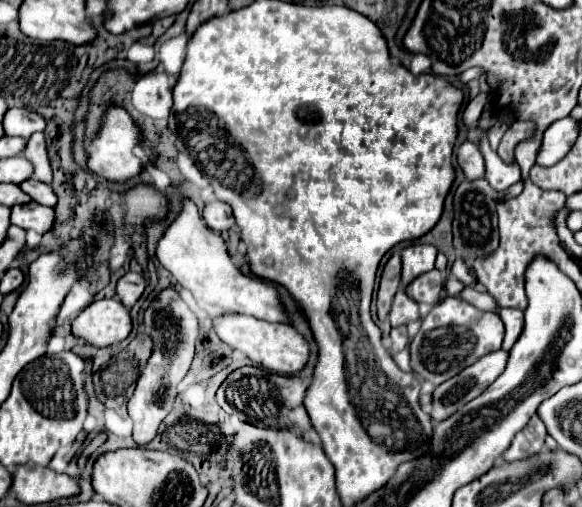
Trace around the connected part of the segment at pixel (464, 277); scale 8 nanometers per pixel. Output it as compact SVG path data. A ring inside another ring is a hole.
M455 259L453 267L451 267L451 273L453 273L461 283L465 283L465 285L475 285L475 283L477 283L477 279L469 273L469 269L465 267L465 263L463 263L461 259Z

